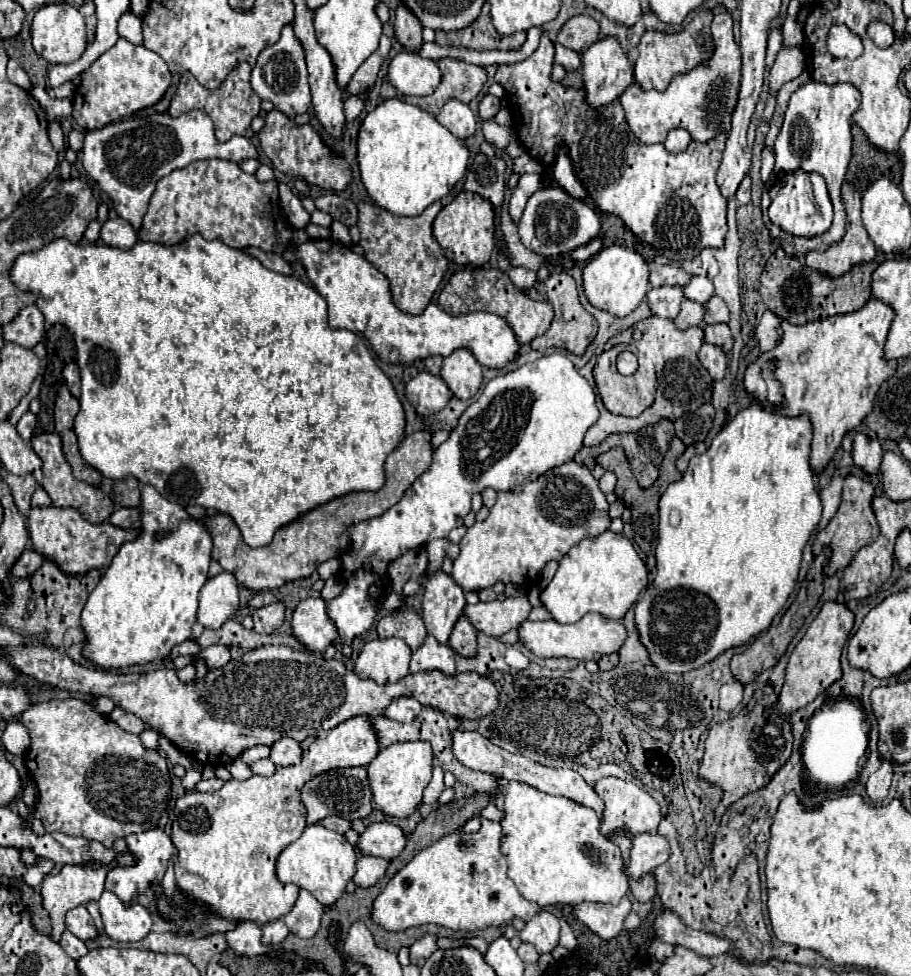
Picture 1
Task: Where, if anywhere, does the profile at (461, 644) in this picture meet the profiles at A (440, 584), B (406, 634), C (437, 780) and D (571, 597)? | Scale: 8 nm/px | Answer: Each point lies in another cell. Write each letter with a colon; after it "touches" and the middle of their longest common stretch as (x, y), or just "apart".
A: touches (453, 626)
B: apart
C: apart
D: apart

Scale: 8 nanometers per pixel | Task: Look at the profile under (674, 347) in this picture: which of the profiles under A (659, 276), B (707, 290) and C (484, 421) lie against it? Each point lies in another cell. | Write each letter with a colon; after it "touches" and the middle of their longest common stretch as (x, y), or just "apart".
A: apart
B: apart
C: touches (588, 429)

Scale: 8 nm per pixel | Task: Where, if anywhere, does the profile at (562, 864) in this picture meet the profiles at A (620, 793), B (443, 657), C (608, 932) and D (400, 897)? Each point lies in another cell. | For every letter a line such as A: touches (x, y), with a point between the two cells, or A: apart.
A: touches (601, 831)
B: apart
C: touches (600, 902)
D: touches (511, 879)

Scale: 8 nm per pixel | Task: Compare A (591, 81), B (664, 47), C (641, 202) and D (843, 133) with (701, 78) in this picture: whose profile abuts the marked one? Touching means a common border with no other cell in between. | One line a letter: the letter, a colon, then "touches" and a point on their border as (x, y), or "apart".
A: touches (625, 89)
B: touches (688, 69)
C: touches (631, 130)
D: apart

